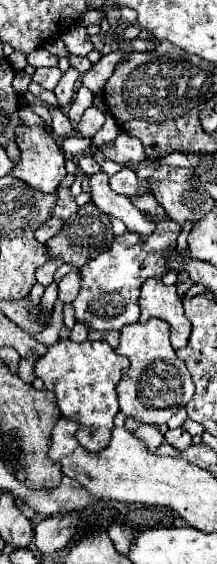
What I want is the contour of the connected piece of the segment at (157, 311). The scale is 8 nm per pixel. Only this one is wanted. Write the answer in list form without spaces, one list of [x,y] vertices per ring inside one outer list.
[[[149,279],[141,287],[141,321],[147,323],[151,317],[163,319],[171,325],[170,342],[175,349],[181,349],[189,341],[191,323],[183,313],[181,297],[175,291],[175,285],[163,285],[161,279]]]

